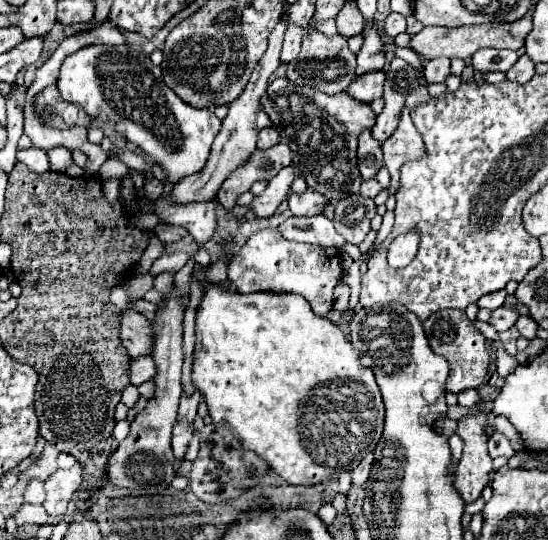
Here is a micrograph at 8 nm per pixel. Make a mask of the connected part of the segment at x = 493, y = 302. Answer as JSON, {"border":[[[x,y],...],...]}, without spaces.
{"border":[[[503,289],[503,291],[497,291],[497,293],[489,293],[489,295],[481,297],[481,301],[479,301],[477,305],[479,305],[479,307],[487,307],[487,309],[499,309],[499,307],[503,305],[505,297],[507,297],[507,291]]]}

